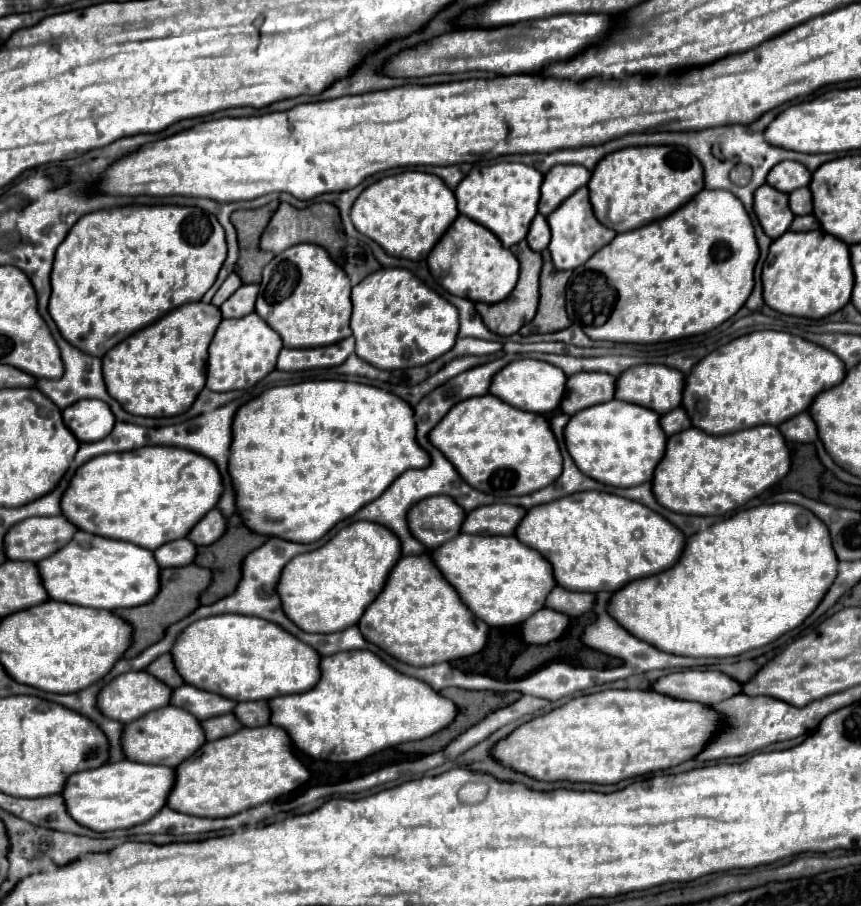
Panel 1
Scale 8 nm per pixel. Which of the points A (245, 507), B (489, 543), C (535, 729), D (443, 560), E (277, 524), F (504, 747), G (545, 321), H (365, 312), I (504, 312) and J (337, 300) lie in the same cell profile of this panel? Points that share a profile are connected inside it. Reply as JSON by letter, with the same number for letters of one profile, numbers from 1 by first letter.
{"A":1,"B":2,"C":3,"D":2,"E":1,"F":3,"G":4,"H":5,"I":6,"J":7}

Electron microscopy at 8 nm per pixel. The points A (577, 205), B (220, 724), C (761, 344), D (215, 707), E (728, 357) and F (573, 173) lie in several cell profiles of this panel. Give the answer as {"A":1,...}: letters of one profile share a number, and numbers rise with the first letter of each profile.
{"A":1,"B":2,"C":3,"D":4,"E":3,"F":5}

